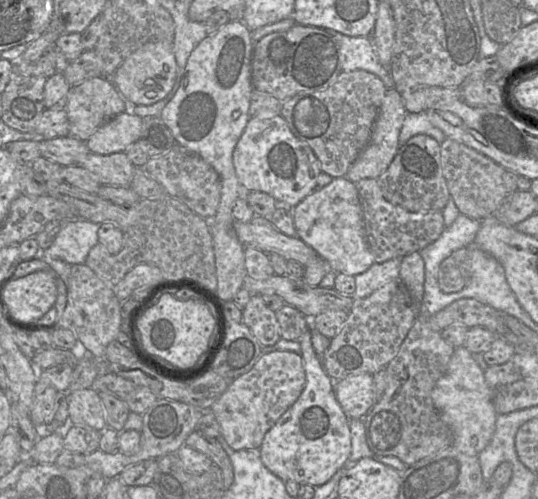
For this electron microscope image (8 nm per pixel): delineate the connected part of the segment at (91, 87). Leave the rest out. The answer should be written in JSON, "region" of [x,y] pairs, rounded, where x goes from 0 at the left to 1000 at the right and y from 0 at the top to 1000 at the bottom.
{"region":[[[173,154],[132,172],[123,222],[130,273],[160,285],[195,244],[232,226],[232,200],[208,160]]]}

